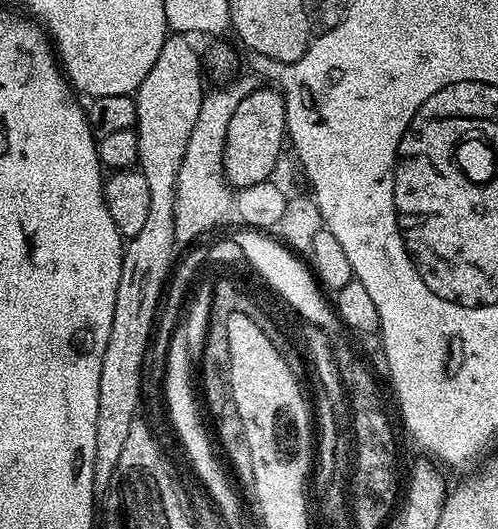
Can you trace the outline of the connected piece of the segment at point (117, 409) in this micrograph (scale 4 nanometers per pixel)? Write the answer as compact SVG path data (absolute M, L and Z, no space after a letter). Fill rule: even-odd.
M183 33L169 36L162 52L158 52L158 60L154 60L150 72L146 72L146 80L142 80L134 95L138 168L150 187L150 213L146 215L142 232L127 239L118 296L114 300L114 324L110 324L110 340L106 344L106 356L102 356L102 376L98 380L98 428L94 436L94 484L100 492L107 491L111 484L130 424L138 420L136 409L138 412L142 406L142 360L157 322L162 291L177 261L174 208L178 168L182 168L182 156L186 156L186 144L190 144L190 132L194 132L194 123L198 121L198 112L202 112L206 93L200 54L191 41L193 39Z

